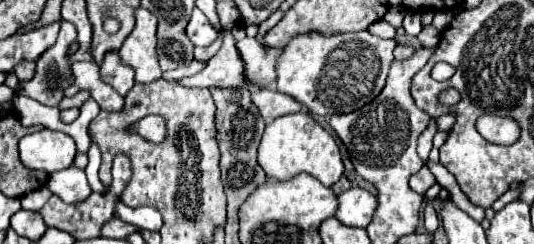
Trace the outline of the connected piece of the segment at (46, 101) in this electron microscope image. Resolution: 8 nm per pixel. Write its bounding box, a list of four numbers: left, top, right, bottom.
[22,21,76,107]

